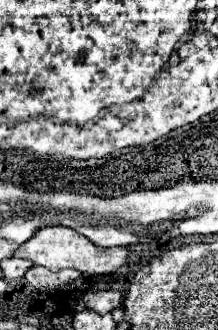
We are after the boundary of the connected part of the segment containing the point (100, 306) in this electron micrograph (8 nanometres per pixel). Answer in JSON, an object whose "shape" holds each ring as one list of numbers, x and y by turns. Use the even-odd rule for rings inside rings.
{"shape":[[98,291,90,299,86,299,86,307,96,313,110,313,112,309,122,305,122,293,120,291]]}

